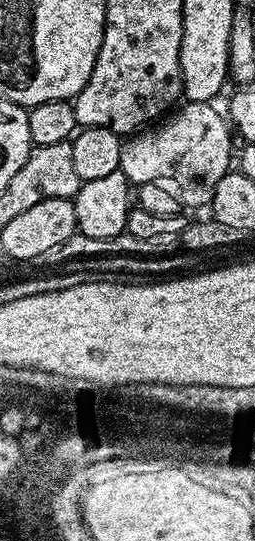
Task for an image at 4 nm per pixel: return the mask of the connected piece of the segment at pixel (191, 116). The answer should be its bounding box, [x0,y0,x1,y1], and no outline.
[119,102,232,208]

